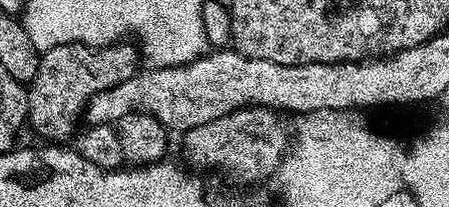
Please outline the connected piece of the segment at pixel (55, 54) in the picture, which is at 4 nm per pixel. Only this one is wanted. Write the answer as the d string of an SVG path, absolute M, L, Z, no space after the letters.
M129 41L114 43L111 47L88 47L82 43L68 43L47 49L41 56L39 69L32 83L27 87L28 126L33 126L45 141L72 140L78 130L77 119L79 123L89 99L103 93L105 89L119 85L119 81L136 75L139 70L137 59L139 63L138 48Z

